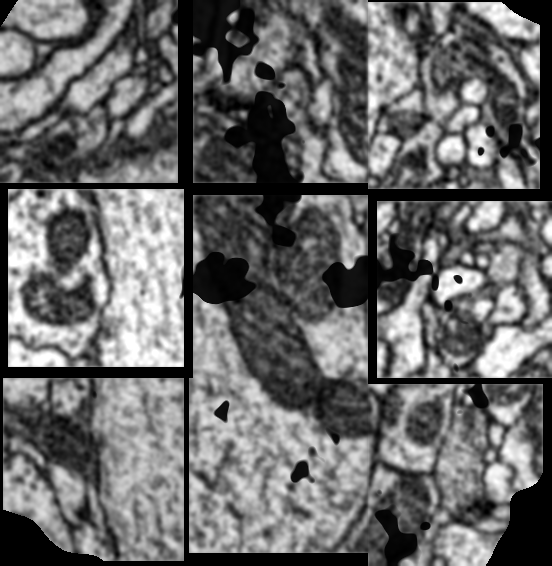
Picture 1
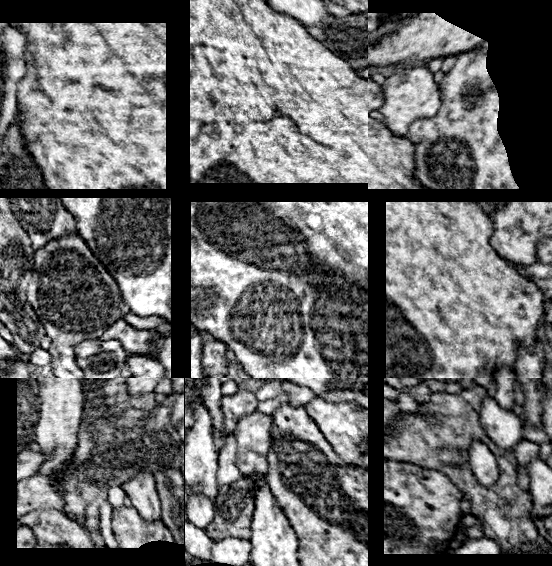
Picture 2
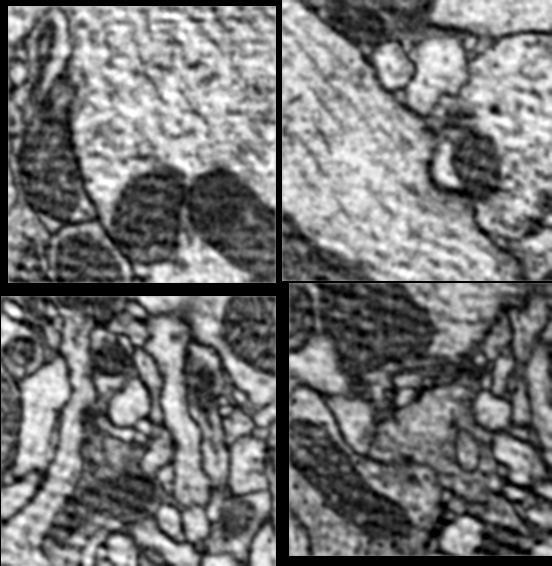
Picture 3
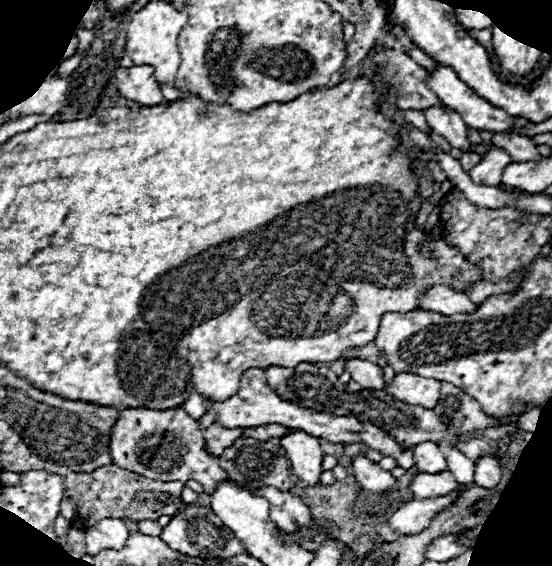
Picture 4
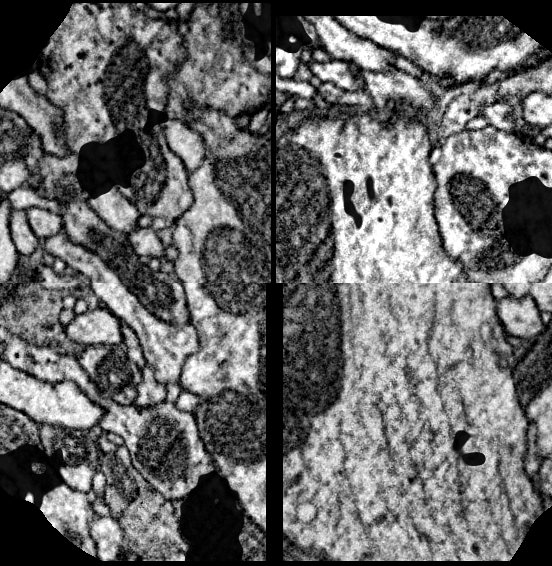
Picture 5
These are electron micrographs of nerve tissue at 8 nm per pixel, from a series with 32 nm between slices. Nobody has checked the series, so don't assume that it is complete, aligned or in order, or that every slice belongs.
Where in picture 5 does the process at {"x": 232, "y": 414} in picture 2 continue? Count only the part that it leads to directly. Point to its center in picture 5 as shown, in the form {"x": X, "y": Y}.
{"x": 143, "y": 241}

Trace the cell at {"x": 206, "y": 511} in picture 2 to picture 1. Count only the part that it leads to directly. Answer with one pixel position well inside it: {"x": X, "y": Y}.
{"x": 450, "y": 149}

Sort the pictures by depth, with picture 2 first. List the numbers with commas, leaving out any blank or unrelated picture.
2, 3, 5, 4, 1

